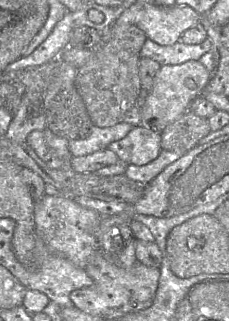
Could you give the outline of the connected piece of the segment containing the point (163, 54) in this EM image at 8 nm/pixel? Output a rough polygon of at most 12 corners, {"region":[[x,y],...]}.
{"region":[[208,36],[200,44],[178,41],[169,46],[147,38],[140,57],[161,66],[198,61],[210,50]]}

